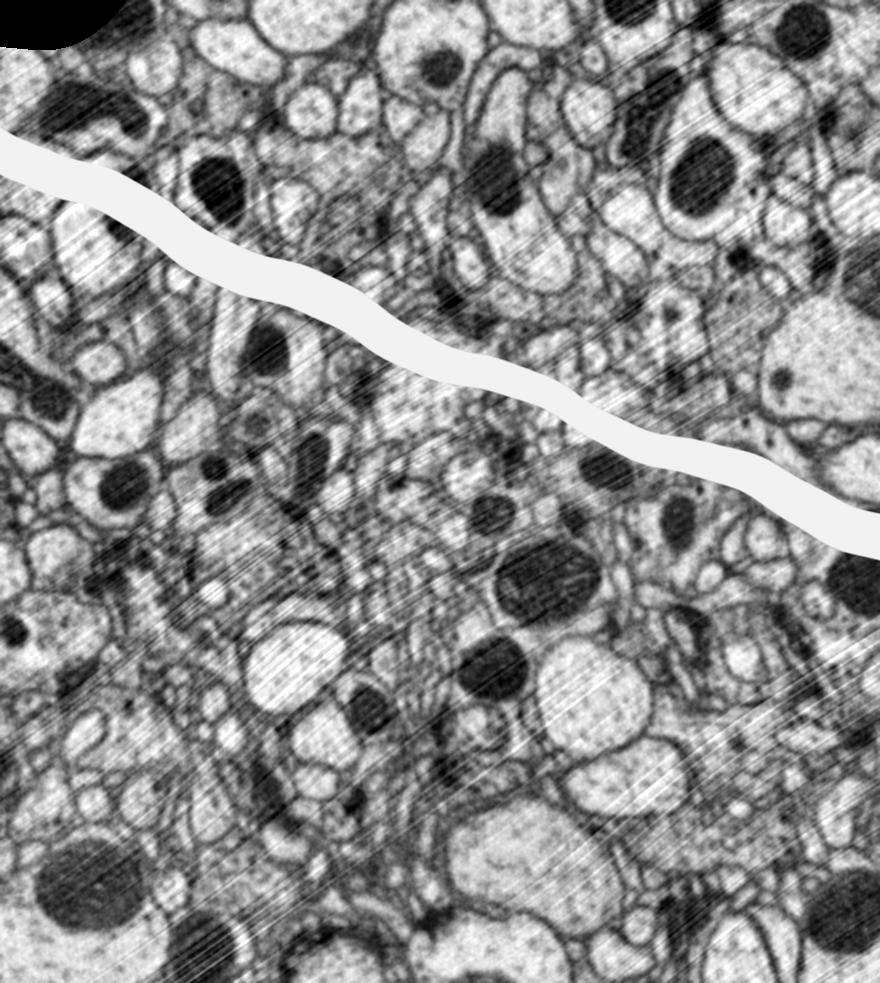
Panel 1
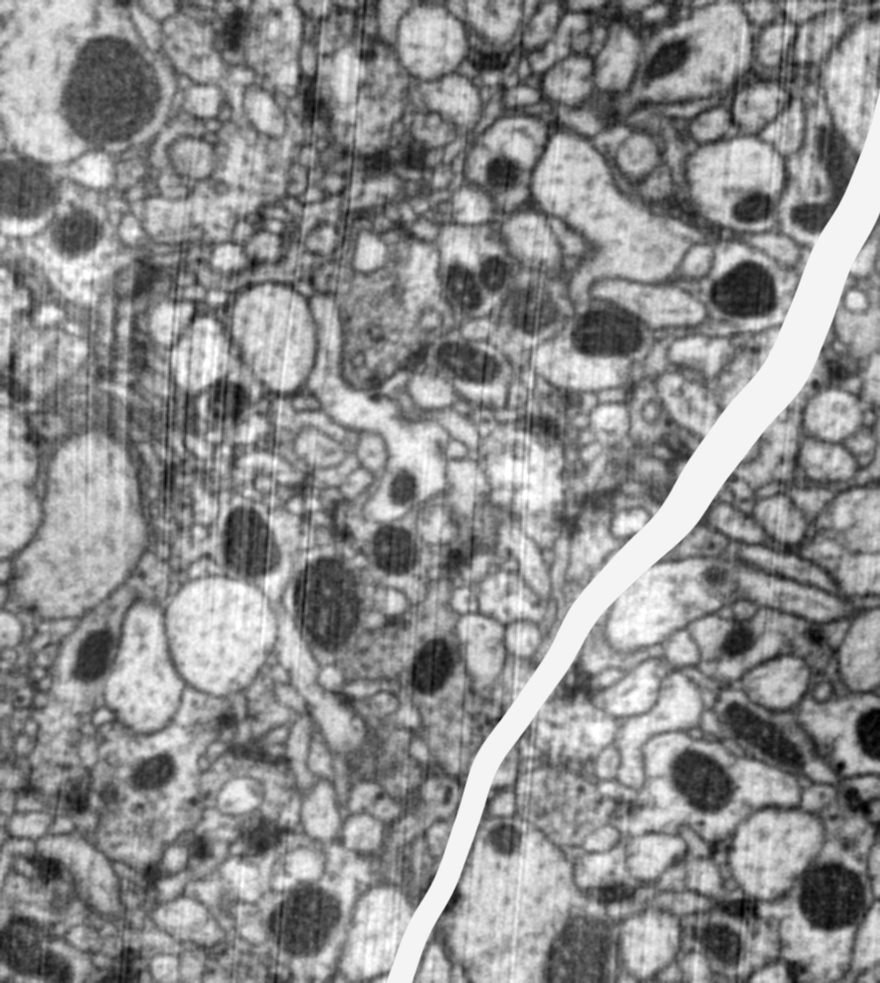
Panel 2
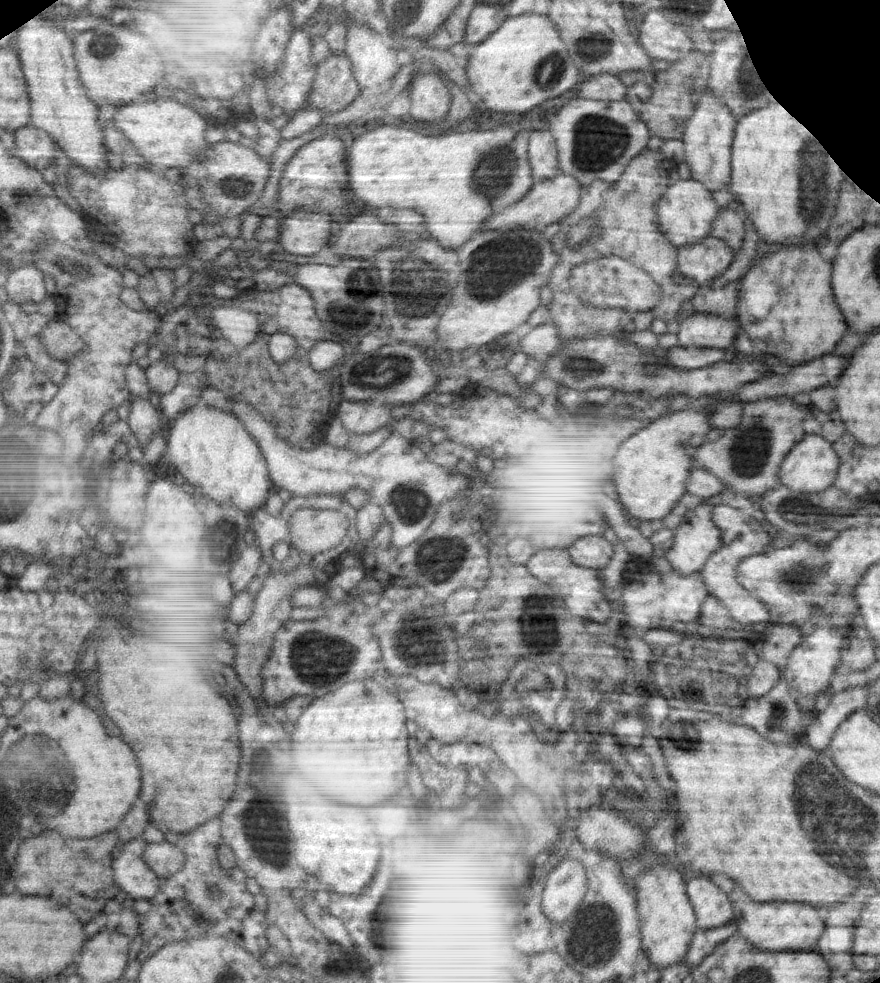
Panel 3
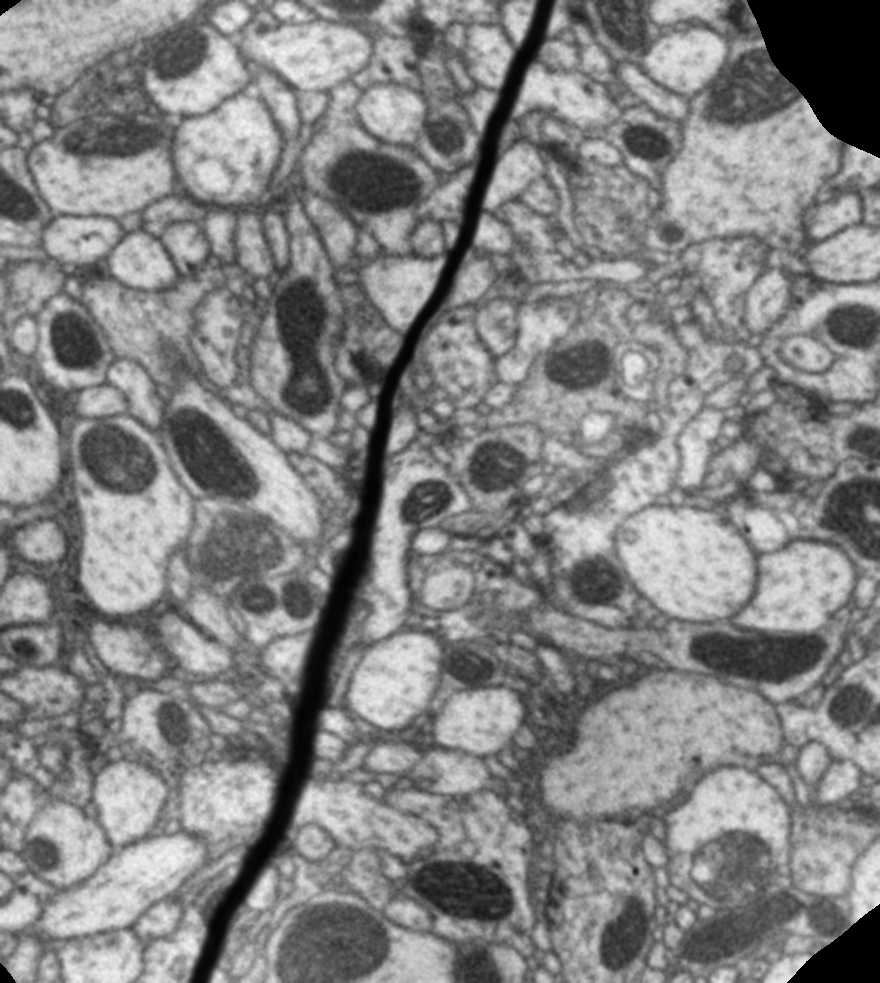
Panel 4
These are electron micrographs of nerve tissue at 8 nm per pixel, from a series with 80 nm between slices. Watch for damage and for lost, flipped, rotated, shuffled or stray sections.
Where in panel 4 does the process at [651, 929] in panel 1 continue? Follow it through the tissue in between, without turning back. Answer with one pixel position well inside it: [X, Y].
[813, 762]

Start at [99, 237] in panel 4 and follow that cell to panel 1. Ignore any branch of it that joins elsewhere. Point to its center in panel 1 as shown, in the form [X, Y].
[234, 46]

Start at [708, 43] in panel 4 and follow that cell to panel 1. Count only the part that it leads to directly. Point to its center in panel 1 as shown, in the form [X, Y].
[862, 204]

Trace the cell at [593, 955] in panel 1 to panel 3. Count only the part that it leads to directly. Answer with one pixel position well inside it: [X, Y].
[136, 879]

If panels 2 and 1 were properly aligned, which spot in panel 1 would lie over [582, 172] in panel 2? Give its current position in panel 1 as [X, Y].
[111, 411]

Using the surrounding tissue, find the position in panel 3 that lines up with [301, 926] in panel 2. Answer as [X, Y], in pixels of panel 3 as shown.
[598, 944]

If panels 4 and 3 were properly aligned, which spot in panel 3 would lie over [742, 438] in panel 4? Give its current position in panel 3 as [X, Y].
[479, 807]

